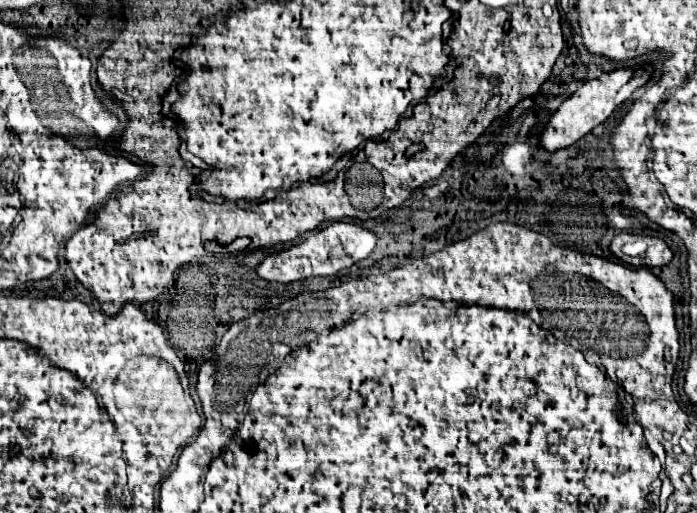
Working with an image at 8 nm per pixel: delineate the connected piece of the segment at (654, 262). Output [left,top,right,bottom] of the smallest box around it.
[611,233,673,269]

